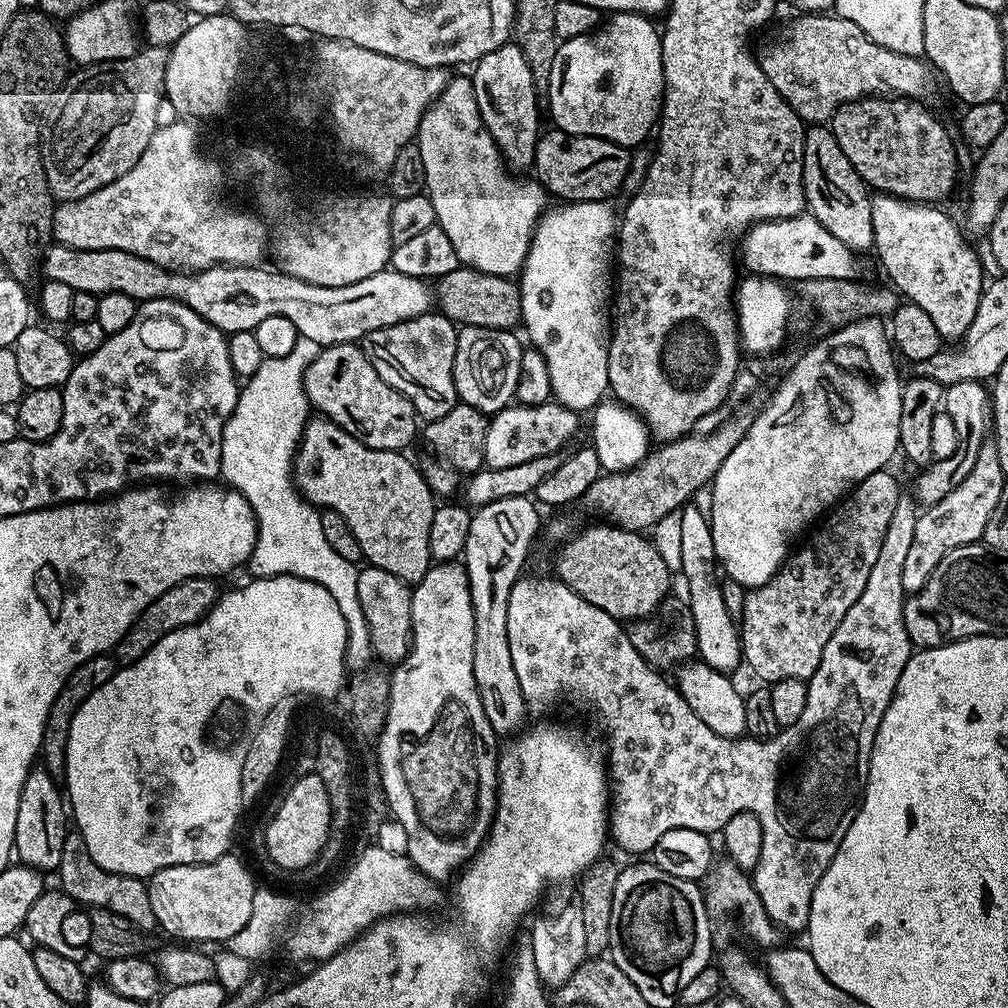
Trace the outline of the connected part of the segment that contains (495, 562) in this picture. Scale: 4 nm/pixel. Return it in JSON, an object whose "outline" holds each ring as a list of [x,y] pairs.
{"outline":[[[527,496],[498,498],[498,502],[490,502],[486,506],[475,509],[472,512],[470,532],[466,537],[462,557],[470,586],[470,602],[474,606],[474,682],[478,690],[478,698],[482,698],[482,710],[486,710],[486,718],[497,734],[504,734],[504,732],[516,734],[525,727],[524,695],[522,686],[518,682],[518,674],[514,674],[514,661],[510,658],[510,642],[506,638],[506,609],[510,606],[510,590],[514,590],[514,582],[519,580],[525,571],[524,563],[528,560],[532,539],[540,528],[539,510],[541,511]]]}

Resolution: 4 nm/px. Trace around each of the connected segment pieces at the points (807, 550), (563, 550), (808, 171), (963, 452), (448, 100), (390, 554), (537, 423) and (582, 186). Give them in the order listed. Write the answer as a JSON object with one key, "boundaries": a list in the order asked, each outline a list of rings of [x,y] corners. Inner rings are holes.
{"boundaries":[[[[888,470],[875,472],[856,485],[827,517],[828,532],[818,533],[805,548],[797,547],[772,575],[770,582],[745,595],[744,609],[738,618],[740,651],[743,663],[746,666],[748,663],[749,670],[760,679],[757,681],[768,686],[777,684],[782,678],[798,678],[806,682],[818,670],[830,634],[838,630],[838,622],[846,618],[846,610],[850,610],[850,606],[858,602],[862,590],[866,590],[870,570],[878,558],[878,550],[882,550],[882,538],[886,538],[886,526],[890,526],[894,506],[900,501],[902,489],[890,473]]],[[[596,522],[593,528],[584,528],[576,537],[565,539],[559,545],[560,553],[556,556],[556,572],[560,583],[570,586],[574,594],[586,598],[590,606],[598,606],[598,610],[606,610],[615,620],[627,622],[651,616],[656,607],[669,595],[668,579],[670,573],[666,562],[662,562],[662,554],[652,545],[651,539],[640,532],[632,532],[628,528],[617,528],[607,522]]],[[[812,126],[804,133],[802,154],[804,202],[807,211],[857,254],[869,251],[874,242],[872,225],[872,196],[864,179],[854,170],[850,158],[838,146],[838,138],[828,126]]],[[[967,380],[947,385],[944,390],[943,415],[948,415],[952,428],[956,431],[956,449],[952,456],[933,459],[932,463],[923,469],[924,472],[916,480],[914,496],[921,505],[931,506],[942,502],[966,474],[970,474],[970,466],[974,466],[974,458],[978,458],[978,450],[990,432],[990,392],[981,381]]],[[[467,75],[449,79],[442,94],[426,110],[415,143],[420,146],[424,186],[434,206],[436,223],[446,230],[461,265],[495,276],[515,277],[524,266],[536,223],[549,207],[550,196],[535,179],[519,180],[519,175],[506,167],[482,122],[474,86]]],[[[312,418],[304,427],[304,435],[300,437],[292,462],[292,479],[296,491],[309,504],[320,510],[337,512],[344,519],[354,538],[358,538],[364,560],[371,567],[386,570],[404,584],[414,586],[434,563],[430,554],[430,518],[434,518],[438,504],[424,480],[423,471],[419,467],[415,468],[404,455],[403,451],[387,452],[368,448],[331,420]]],[[[549,402],[536,406],[513,403],[489,419],[486,430],[484,463],[489,468],[518,466],[518,462],[530,462],[530,458],[542,458],[551,452],[559,452],[564,443],[576,432],[577,413],[565,404]]],[[[559,130],[545,131],[536,143],[535,175],[539,183],[553,197],[568,202],[581,200],[607,201],[624,184],[628,176],[629,149],[612,144],[609,140],[574,138],[568,132]]]]}

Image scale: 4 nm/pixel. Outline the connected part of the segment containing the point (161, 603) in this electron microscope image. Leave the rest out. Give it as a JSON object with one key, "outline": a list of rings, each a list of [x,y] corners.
{"outline":[[[191,576],[186,582],[178,582],[178,586],[170,586],[170,590],[166,590],[166,594],[154,598],[154,602],[150,602],[150,606],[146,606],[146,610],[142,610],[140,617],[132,623],[130,630],[126,630],[126,634],[117,642],[114,649],[115,659],[121,665],[132,664],[138,658],[145,656],[162,638],[166,638],[166,634],[203,620],[218,599],[216,584],[215,579],[207,576]]]}

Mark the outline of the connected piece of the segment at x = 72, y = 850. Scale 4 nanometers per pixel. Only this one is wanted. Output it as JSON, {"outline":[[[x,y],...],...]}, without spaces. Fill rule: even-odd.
{"outline":[[[70,834],[62,850],[62,862],[58,869],[60,876],[59,887],[77,905],[88,904],[89,909],[105,908],[122,918],[126,918],[132,925],[141,930],[155,929],[154,906],[150,906],[150,894],[147,883],[139,876],[123,876],[117,872],[107,872],[90,858],[86,850],[86,842],[78,834]]]}

